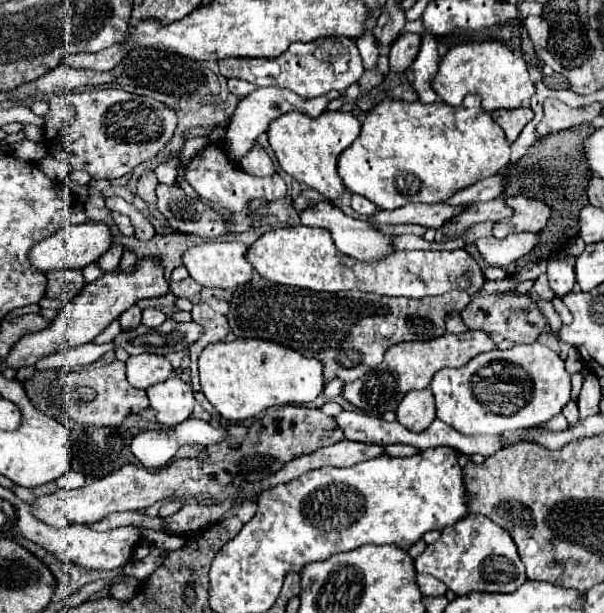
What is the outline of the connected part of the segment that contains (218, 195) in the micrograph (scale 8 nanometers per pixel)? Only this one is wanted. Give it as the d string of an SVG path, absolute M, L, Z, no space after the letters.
M209 144L201 154L197 154L193 158L193 162L187 166L185 174L187 174L189 184L195 188L195 192L203 200L209 200L215 208L229 212L229 222L231 222L233 232L245 232L253 226L251 224L253 216L251 216L251 210L247 208L249 200L269 202L269 200L283 198L287 194L287 186L279 174L275 174L271 178L255 178L251 174L245 174L243 170L239 170L237 164L233 164L229 160L223 146L213 146L213 144Z

